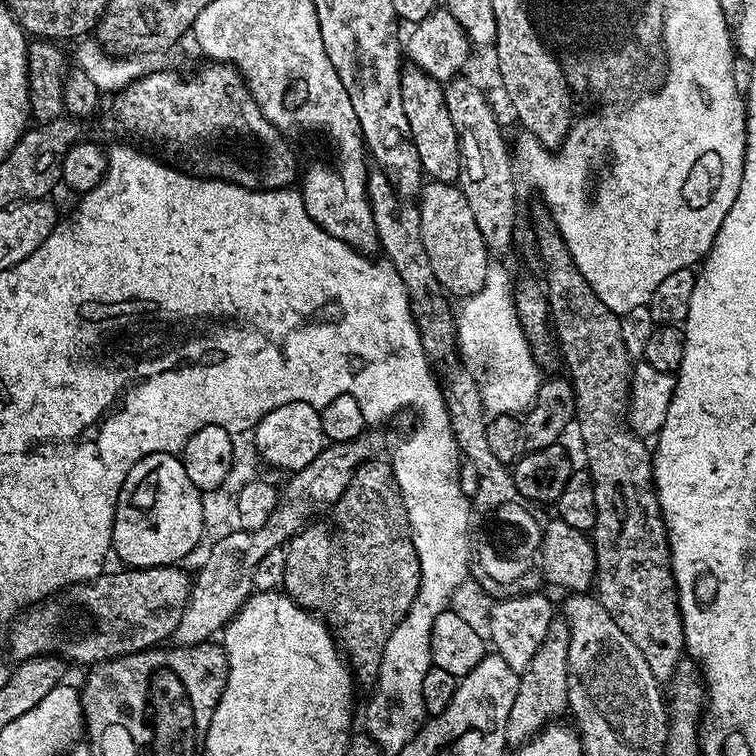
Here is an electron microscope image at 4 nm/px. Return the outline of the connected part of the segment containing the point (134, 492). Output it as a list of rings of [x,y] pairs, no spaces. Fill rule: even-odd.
[[[159,452],[134,462],[126,482],[122,482],[112,523],[111,551],[124,563],[121,565],[166,568],[184,562],[180,560],[195,550],[204,535],[201,495],[179,455]]]

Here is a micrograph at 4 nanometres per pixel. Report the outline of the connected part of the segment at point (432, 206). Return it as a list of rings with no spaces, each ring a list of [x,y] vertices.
[[[432,180],[423,185],[418,196],[418,207],[423,245],[426,246],[431,269],[444,292],[453,292],[457,298],[463,298],[482,290],[490,271],[490,251],[478,232],[464,191],[455,183],[444,184],[441,180]]]

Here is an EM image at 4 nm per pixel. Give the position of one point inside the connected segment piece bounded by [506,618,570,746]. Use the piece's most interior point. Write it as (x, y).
(543, 691)

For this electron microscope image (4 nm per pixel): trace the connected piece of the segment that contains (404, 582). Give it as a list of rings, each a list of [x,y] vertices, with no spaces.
[[[371,458],[357,469],[345,492],[334,505],[336,528],[340,531],[340,548],[344,551],[344,565],[332,584],[332,544],[320,528],[305,526],[286,545],[285,576],[282,585],[284,595],[289,596],[300,608],[320,617],[328,626],[333,640],[346,657],[357,685],[375,685],[376,675],[386,642],[390,634],[406,618],[410,606],[420,589],[420,563],[414,550],[412,528],[408,524],[408,508],[400,493],[391,463]]]

